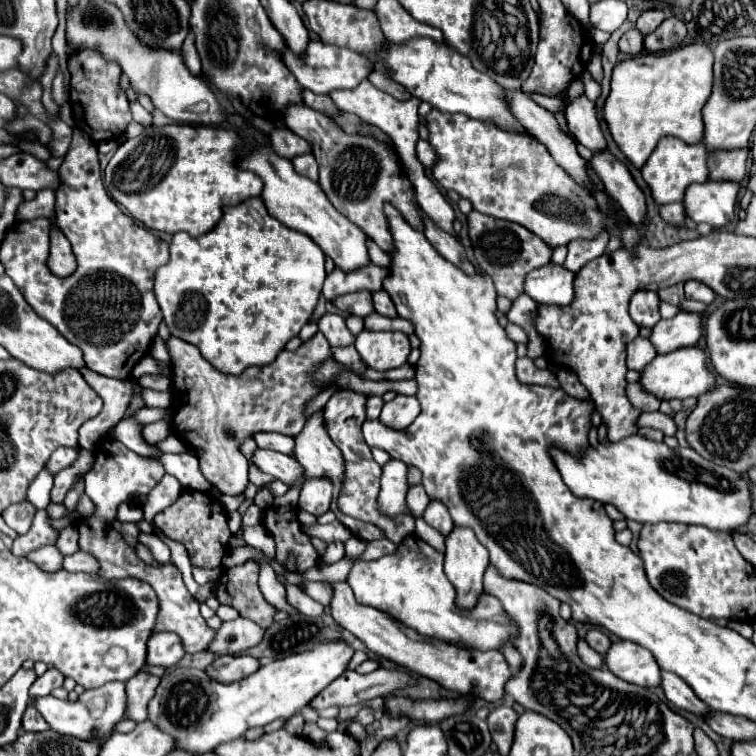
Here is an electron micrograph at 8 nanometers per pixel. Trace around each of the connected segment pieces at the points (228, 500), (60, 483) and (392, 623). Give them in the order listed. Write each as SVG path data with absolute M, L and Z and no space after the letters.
M245 494L238 496L222 495L220 503L227 512L237 511L241 504L245 501Z
M79 449L79 459L75 459L75 463L67 469L63 469L59 475L55 475L55 485L51 491L51 501L53 503L63 503L65 495L69 489L73 489L73 485L93 467L95 455L89 449Z
M345 581L331 583L331 589L333 589L333 597L331 597L329 607L331 607L331 615L335 623L341 625L343 629L349 629L375 655L381 655L393 661L395 665L407 667L413 673L429 677L437 681L439 685L443 685L445 689L455 691L459 695L473 693L473 695L479 695L479 699L485 699L491 703L499 701L505 695L505 683L511 679L511 671L509 671L505 657L499 651L461 651L455 645L449 645L439 639L417 639L415 641L407 637L405 633L407 629L391 615L357 603L349 583Z

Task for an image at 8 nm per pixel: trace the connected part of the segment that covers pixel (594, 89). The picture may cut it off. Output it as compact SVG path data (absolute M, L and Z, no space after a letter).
M585 71L579 79L585 83L585 95L587 95L591 101L597 101L599 95L601 95L601 87L591 79L591 75L589 75L587 71Z

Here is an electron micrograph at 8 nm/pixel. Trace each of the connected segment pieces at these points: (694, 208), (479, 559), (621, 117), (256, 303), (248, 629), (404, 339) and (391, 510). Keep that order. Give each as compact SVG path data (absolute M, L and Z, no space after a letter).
M709 179L705 183L693 183L687 187L683 205L695 223L709 223L711 227L721 229L735 221L737 193L737 183L719 183Z
M455 527L445 539L445 575L457 591L455 603L469 611L483 593L483 573L489 565L489 551L467 527Z
M685 45L669 53L641 53L637 57L621 61L613 69L611 93L605 101L605 121L611 129L611 135L619 149L635 167L643 167L655 145L665 135L681 137L685 143L701 143L705 135L705 125L701 109L707 103L713 89L713 51L707 45Z
M253 197L253 199L247 199L243 201L241 205L235 205L235 207L225 207L223 209L223 217L221 221L215 225L215 229L211 229L209 233L193 239L189 237L187 233L177 233L173 235L173 241L171 241L171 259L157 269L155 273L155 289L157 289L157 301L159 301L159 307L163 311L163 319L171 331L173 337L177 339L185 339L187 343L195 345L201 355L213 365L217 367L219 371L225 371L229 375L239 375L243 373L247 367L251 365L267 365L271 361L275 361L277 353L285 347L285 343L293 337L299 335L301 327L309 321L315 305L317 305L317 299L319 299L319 293L321 293L321 287L323 287L323 279L325 279L325 255L321 251L321 247L311 239L307 237L305 233L301 231L295 231L295 229L289 229L285 227L283 223L279 223L275 217L271 217L265 207L263 207L263 201L259 197Z
M239 617L235 621L223 623L217 629L215 639L213 639L211 647L207 647L207 651L215 653L215 655L237 655L237 653L243 653L245 649L253 647L255 643L259 643L263 639L263 633L265 633L265 629L261 629L253 621Z
M363 329L355 337L355 349L359 351L367 367L373 367L377 371L387 371L405 365L411 353L409 337L399 331L385 333L385 331Z
M389 459L387 465L383 465L383 477L381 477L381 493L379 493L379 507L385 515L399 515L409 513L405 503L407 493L407 465L397 459Z

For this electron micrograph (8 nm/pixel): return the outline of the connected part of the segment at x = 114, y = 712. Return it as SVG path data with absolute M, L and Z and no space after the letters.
M113 681L113 683L106 683L98 688L88 689L74 702L57 699L53 695L33 699L33 705L39 709L39 713L49 723L51 729L61 731L63 735L73 735L83 741L97 741L99 747L109 739L115 723L119 723L121 717L125 715L125 703L127 703L125 683L121 681Z

